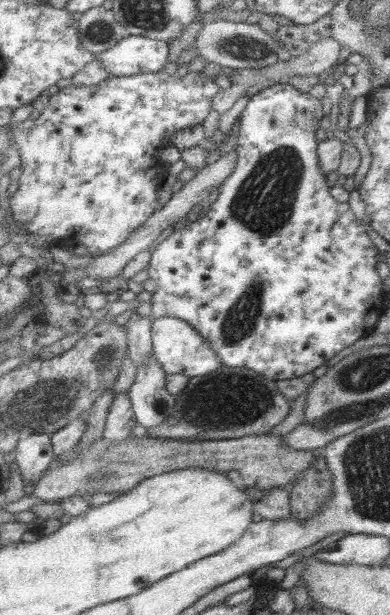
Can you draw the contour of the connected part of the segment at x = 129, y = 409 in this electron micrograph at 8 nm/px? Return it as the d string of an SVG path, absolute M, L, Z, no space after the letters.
M129 393L116 395L106 422L104 438L111 441L123 441L133 436L133 426L137 416Z

